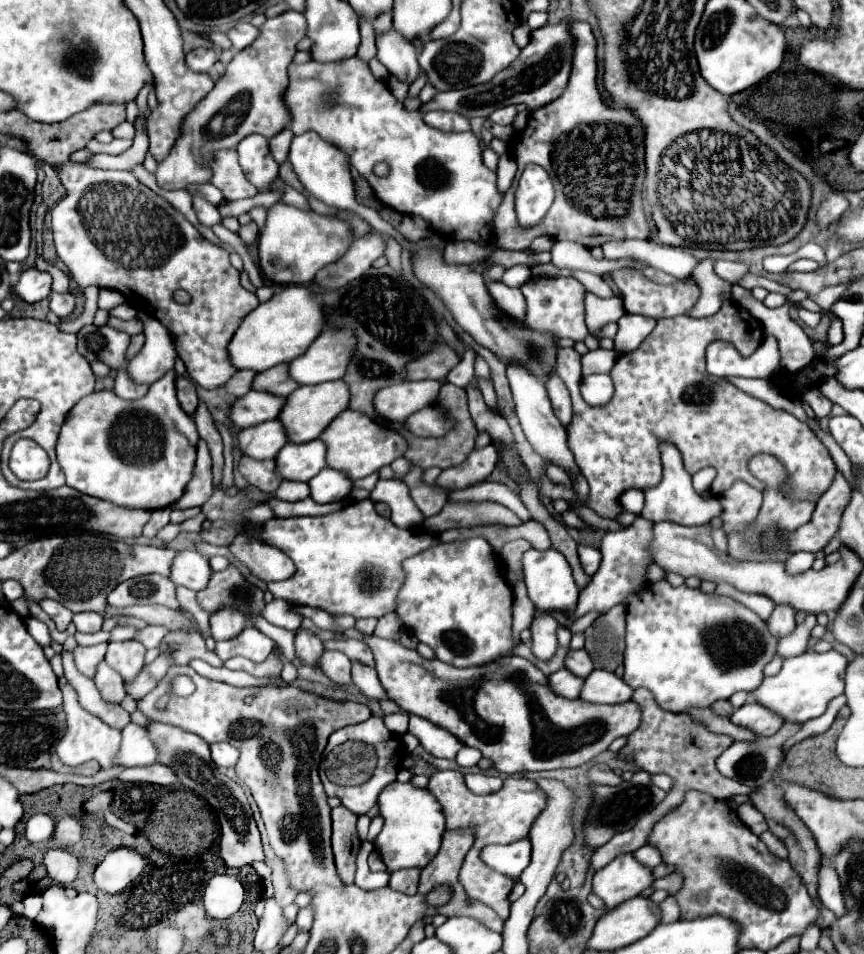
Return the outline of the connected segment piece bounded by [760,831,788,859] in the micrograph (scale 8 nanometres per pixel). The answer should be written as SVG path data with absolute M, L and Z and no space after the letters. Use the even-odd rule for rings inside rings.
M764 831L764 833L760 835L760 839L764 841L764 845L766 845L776 857L780 857L780 859L786 859L786 857L788 857L788 851L786 851L784 843L782 843L776 835L772 835L770 831Z

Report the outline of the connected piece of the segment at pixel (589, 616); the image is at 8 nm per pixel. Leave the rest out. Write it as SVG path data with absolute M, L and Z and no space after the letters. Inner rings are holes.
M592 611L592 613L586 613L584 617L580 617L578 621L576 621L576 625L572 625L572 633L580 633L580 631L586 631L598 617L600 617L602 613L596 613L596 611Z

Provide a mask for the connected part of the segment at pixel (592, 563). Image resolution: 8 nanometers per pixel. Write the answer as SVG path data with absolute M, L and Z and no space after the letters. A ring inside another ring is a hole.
M578 545L578 557L580 557L580 563L582 563L582 569L586 575L594 575L600 567L600 561L602 561L602 555L598 549L594 547L588 547L588 545Z

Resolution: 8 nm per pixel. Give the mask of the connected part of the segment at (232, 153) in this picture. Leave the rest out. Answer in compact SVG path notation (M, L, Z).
M236 149L216 151L212 161L208 161L208 167L212 169L210 183L222 191L226 201L246 199L246 197L254 197L258 193L258 189L242 173L242 169L238 165Z

